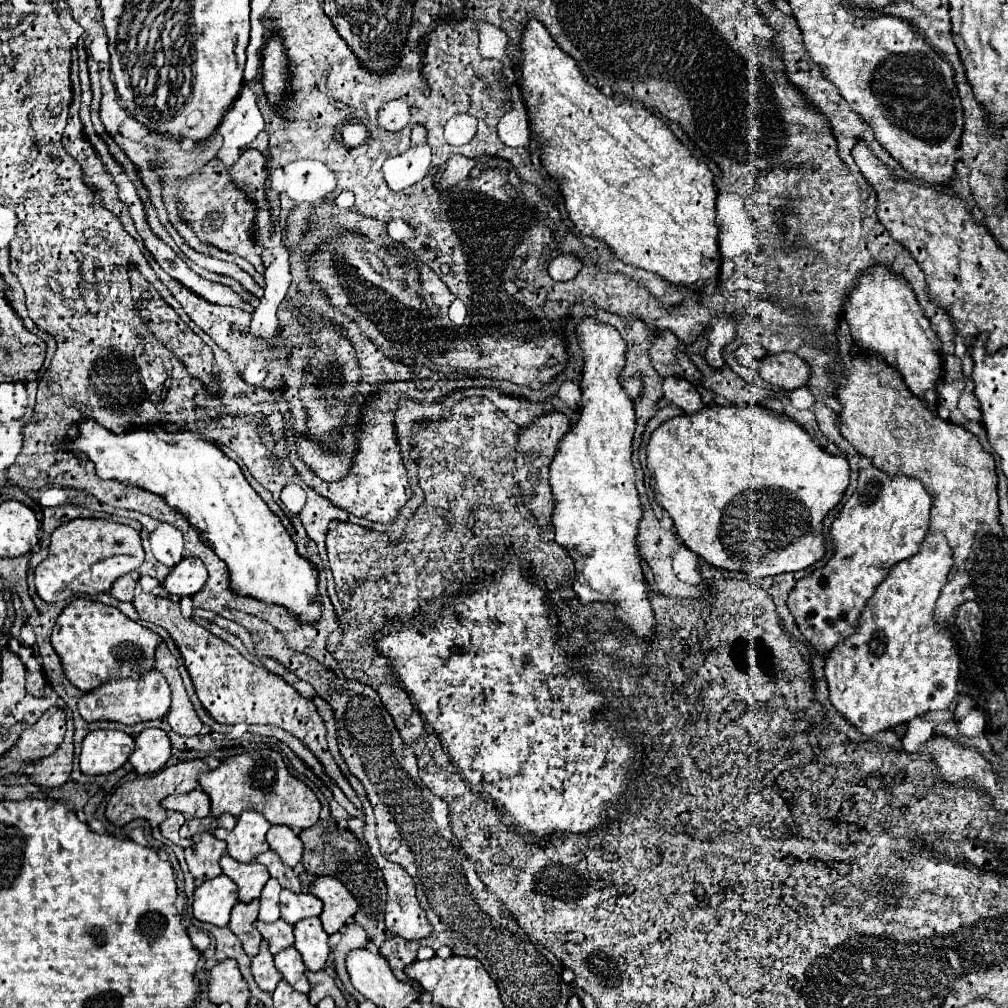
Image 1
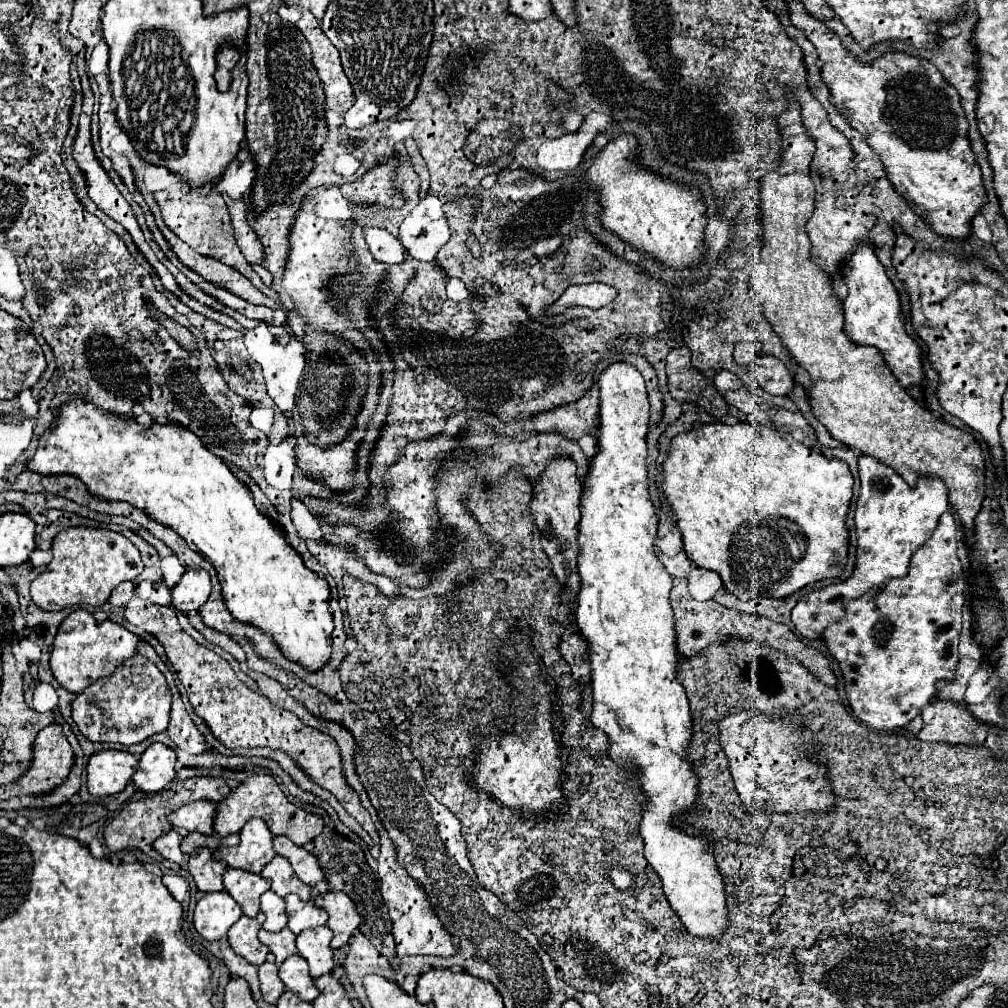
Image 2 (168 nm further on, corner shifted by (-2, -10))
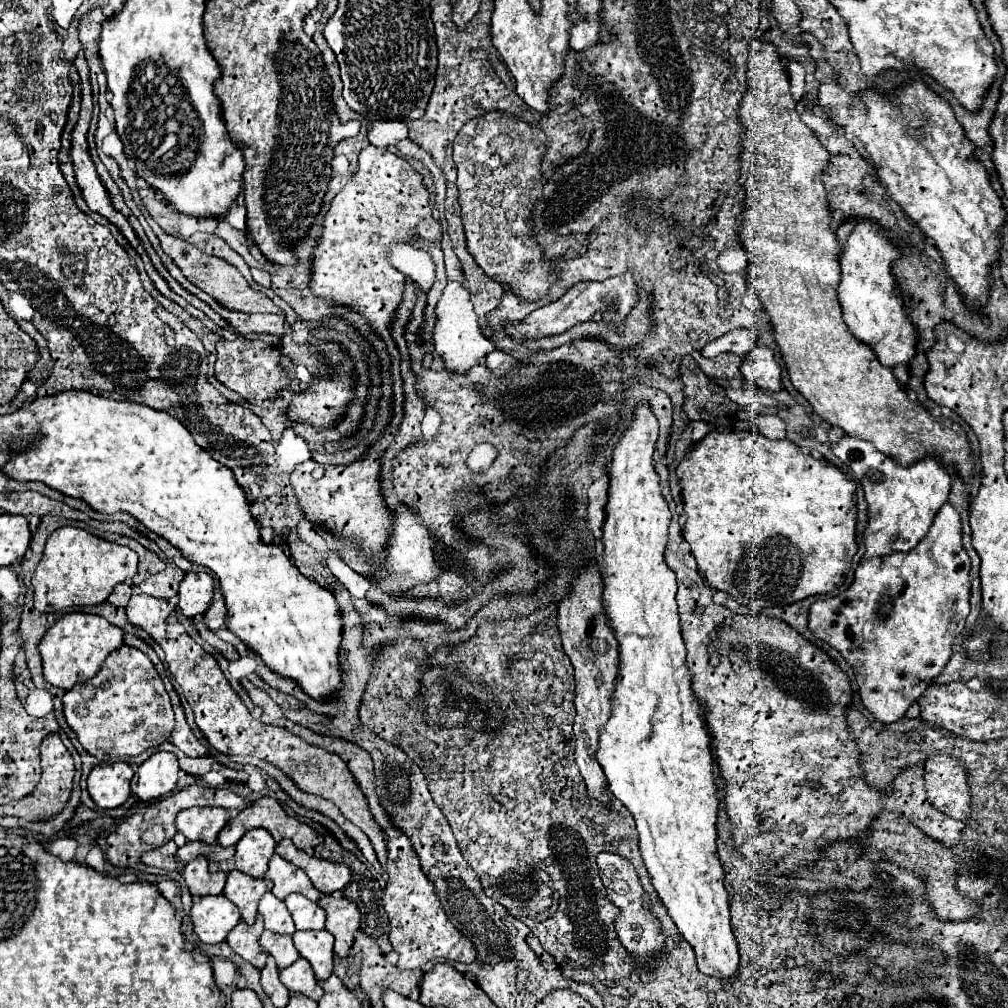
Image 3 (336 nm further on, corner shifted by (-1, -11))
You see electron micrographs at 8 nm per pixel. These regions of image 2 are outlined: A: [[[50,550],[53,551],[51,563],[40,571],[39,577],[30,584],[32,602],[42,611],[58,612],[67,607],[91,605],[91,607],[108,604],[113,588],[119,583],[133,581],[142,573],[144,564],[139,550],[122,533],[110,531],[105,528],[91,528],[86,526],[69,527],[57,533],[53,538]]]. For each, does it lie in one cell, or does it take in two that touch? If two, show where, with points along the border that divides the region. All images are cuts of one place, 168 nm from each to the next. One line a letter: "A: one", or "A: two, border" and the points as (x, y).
A: one

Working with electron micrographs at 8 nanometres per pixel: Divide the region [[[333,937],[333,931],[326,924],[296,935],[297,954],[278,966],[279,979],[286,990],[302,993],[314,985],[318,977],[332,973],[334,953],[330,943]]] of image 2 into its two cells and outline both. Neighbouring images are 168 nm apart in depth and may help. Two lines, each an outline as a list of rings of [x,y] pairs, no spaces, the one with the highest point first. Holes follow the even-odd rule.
[[[326,924],[296,935],[297,954],[307,960],[313,980],[332,973],[334,953],[330,943],[333,937],[333,931]]]
[[[299,954],[285,959],[278,966],[278,975],[286,990],[295,994],[302,993],[302,991],[306,991],[308,987],[314,985],[307,960],[303,959]]]

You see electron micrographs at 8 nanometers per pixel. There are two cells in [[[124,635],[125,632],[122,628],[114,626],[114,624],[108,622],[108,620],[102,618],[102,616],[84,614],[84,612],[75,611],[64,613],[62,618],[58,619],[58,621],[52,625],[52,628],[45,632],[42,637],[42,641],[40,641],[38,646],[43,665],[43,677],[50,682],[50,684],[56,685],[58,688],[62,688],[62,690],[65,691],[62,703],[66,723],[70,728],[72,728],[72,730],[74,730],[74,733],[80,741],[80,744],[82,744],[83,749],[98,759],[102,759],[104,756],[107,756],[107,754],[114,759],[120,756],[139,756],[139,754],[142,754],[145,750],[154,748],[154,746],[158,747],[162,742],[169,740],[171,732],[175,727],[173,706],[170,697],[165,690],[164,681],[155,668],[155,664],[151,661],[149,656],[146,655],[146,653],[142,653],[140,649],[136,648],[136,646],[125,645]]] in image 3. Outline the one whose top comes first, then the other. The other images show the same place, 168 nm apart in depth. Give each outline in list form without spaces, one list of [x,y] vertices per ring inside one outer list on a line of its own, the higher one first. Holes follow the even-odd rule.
[[[76,611],[64,613],[62,618],[45,632],[38,646],[43,677],[64,691],[74,688],[75,684],[91,680],[102,669],[111,652],[125,645],[124,635],[122,628],[114,626],[102,616]]]
[[[122,645],[111,652],[94,678],[75,684],[74,688],[65,691],[62,703],[66,723],[74,730],[83,749],[98,759],[107,754],[114,759],[120,756],[139,756],[145,750],[158,747],[169,740],[175,727],[173,706],[165,690],[164,681],[153,661],[136,646]]]

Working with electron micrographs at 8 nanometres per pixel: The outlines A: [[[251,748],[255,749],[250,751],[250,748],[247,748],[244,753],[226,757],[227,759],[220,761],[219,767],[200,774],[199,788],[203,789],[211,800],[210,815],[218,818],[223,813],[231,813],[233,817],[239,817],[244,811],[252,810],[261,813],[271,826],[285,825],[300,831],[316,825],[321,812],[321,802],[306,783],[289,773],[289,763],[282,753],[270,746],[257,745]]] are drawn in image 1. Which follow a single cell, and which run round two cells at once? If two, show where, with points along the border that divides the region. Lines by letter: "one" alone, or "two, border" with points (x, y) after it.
A: one

